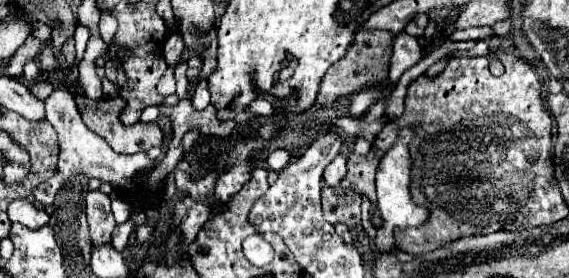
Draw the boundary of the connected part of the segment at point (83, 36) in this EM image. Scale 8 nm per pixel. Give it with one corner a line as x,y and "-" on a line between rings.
80,23
78,24
74,33
74,40
77,42
75,45
76,61
80,62
83,59
83,47
85,47
85,42
88,42
90,38
90,31

